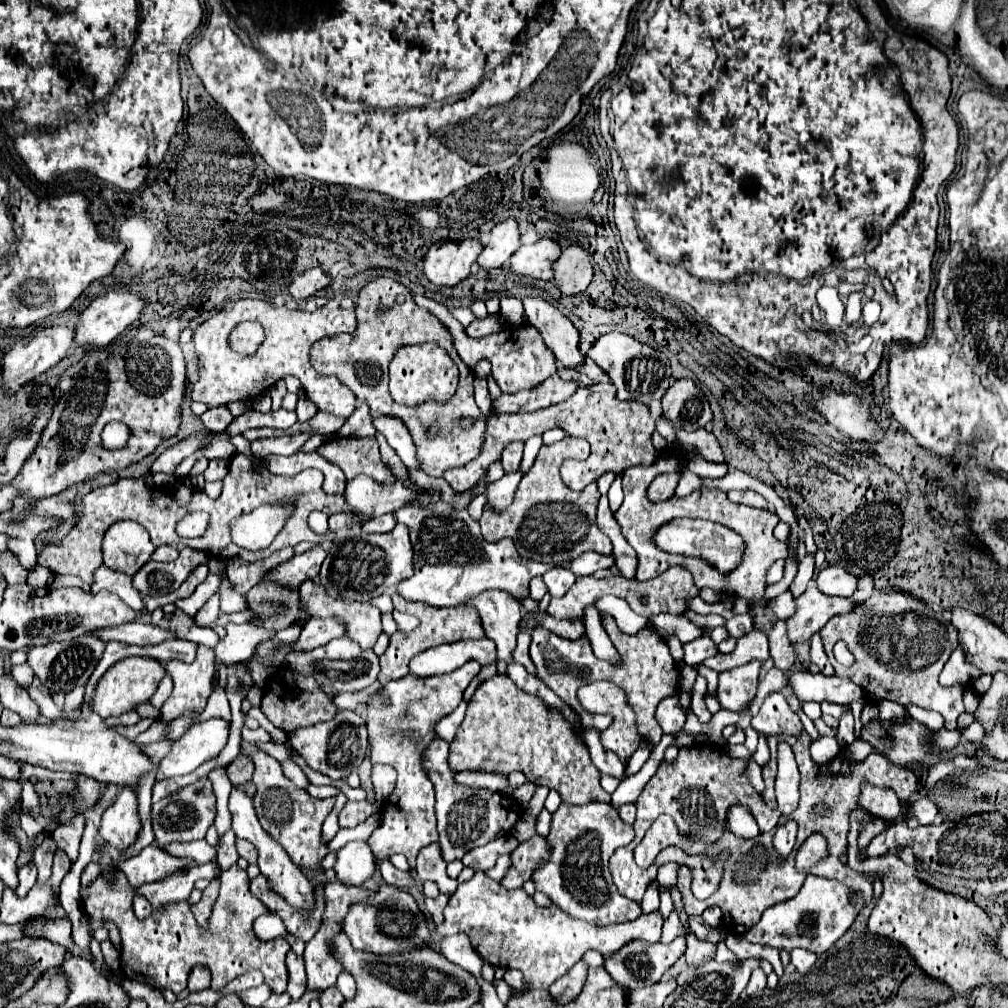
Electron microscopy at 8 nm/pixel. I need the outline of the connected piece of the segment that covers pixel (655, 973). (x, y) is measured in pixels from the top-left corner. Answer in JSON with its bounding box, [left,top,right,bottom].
[603,937,685,989]

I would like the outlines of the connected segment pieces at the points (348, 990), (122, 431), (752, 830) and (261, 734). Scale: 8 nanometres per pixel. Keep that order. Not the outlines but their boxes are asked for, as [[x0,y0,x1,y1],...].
[[337,973,355,999],[101,421,131,451],[727,805,759,837],[242,726,274,744]]

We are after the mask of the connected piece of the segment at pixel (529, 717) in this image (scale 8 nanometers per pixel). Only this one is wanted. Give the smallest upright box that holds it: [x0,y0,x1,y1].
[449,675,611,805]

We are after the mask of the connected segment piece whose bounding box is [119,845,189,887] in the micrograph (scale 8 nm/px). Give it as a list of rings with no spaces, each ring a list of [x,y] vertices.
[[[149,845],[139,855],[123,861],[119,869],[127,875],[131,887],[141,887],[145,883],[165,879],[185,865],[189,865],[189,859],[177,859],[157,845]]]

